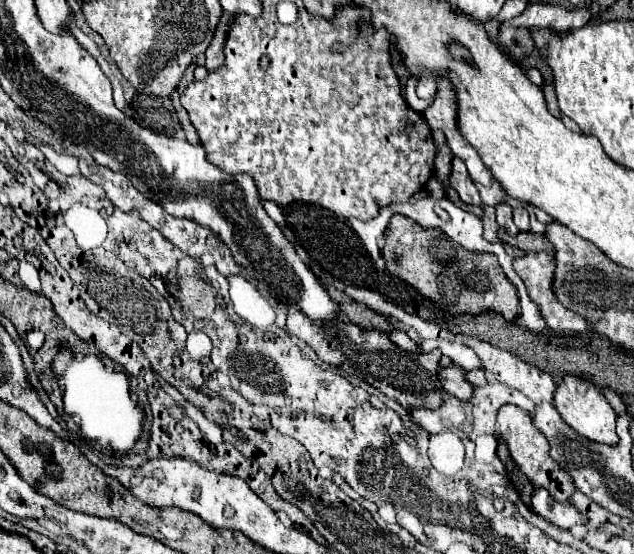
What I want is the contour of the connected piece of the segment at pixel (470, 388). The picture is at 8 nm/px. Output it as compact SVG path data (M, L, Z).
M450 365L448 369L438 369L438 375L442 379L444 389L450 395L458 397L460 401L468 401L474 395L474 385L466 379L466 373L468 371L462 369L460 365Z

